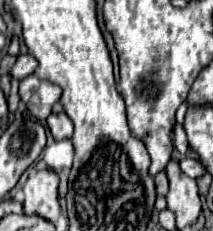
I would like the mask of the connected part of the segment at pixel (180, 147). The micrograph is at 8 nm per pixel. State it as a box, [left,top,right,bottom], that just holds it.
[173,123,189,155]

